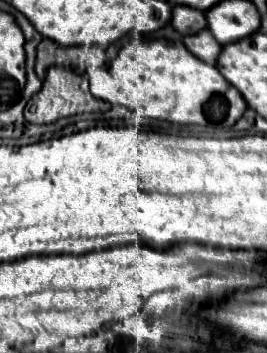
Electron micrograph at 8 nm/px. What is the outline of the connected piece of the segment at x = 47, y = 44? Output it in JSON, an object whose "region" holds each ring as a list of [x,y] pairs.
{"region":[[[42,39],[38,45],[38,59],[36,59],[36,75],[38,79],[44,79],[46,69],[54,65],[54,55],[56,55],[58,43],[54,43],[52,39]]]}

